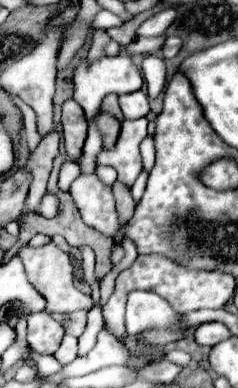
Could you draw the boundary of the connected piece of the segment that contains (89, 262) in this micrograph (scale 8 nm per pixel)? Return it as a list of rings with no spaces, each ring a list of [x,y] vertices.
[[[83,246],[79,248],[82,258],[82,269],[84,274],[84,280],[90,285],[92,289],[92,299],[94,301],[93,307],[100,305],[100,288],[97,281],[94,268],[95,268],[95,255],[91,248]]]

